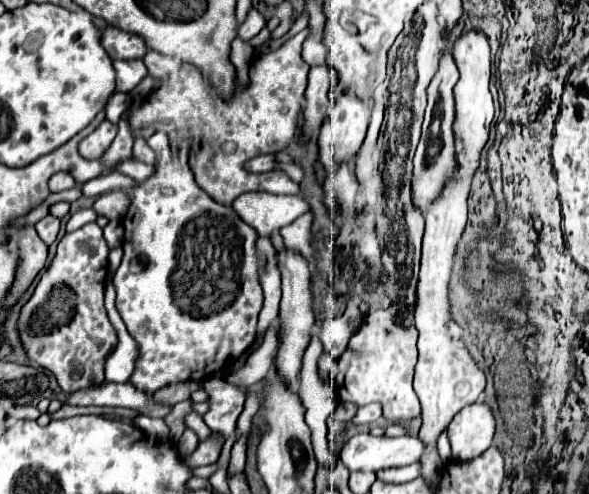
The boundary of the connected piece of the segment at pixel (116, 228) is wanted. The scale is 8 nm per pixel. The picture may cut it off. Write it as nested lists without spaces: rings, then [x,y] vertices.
[[[109,221],[103,231],[105,231],[105,241],[109,249],[123,245],[123,225],[119,221]]]

